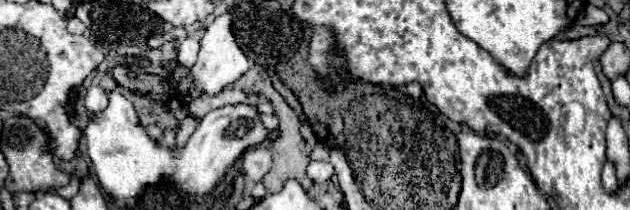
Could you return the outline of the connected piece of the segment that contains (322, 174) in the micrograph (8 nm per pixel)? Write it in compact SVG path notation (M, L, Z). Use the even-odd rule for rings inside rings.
M310 162L306 172L312 178L312 182L326 182L334 176L334 166L332 162Z

